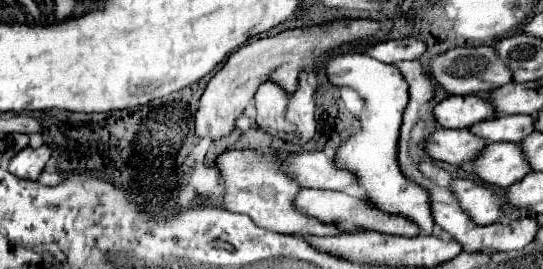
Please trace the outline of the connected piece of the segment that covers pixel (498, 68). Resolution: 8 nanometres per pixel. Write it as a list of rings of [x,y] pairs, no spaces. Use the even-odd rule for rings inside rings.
[[[476,46],[476,48],[452,48],[444,54],[434,56],[434,60],[426,66],[434,76],[436,84],[440,84],[448,94],[478,94],[490,92],[502,84],[512,82],[512,74],[508,66],[498,58],[494,48]]]

